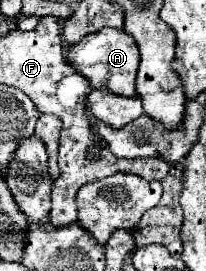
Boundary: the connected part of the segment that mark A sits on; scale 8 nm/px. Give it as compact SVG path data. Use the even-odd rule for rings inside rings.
M102 29L98 33L86 35L80 43L68 47L68 59L70 59L70 65L92 83L92 87L106 85L116 95L138 97L138 91L134 87L134 79L140 63L138 45L134 43L132 35L126 35L126 31Z

